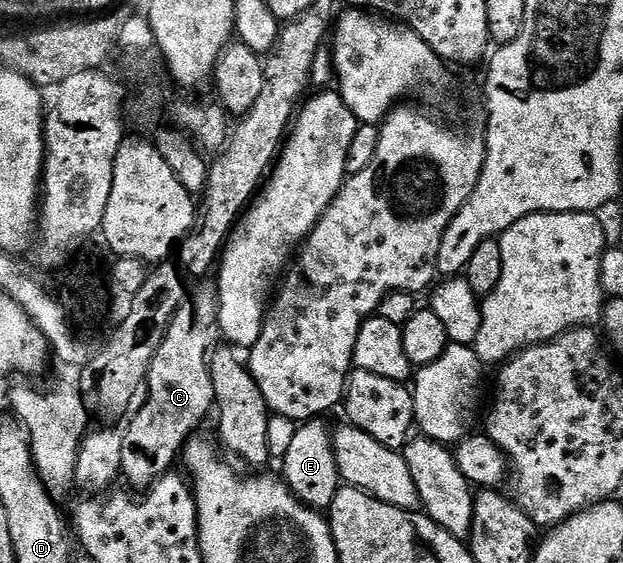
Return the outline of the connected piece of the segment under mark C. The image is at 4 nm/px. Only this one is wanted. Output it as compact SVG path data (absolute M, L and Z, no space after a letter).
M211 285L208 286L202 287L197 294L195 291L190 301L180 306L170 320L166 336L150 360L144 403L142 398L140 411L138 406L131 415L133 418L128 430L123 431L120 474L133 486L133 491L143 492L169 473L184 438L190 437L192 430L199 428L200 421L208 413L213 413L216 397L208 363L217 345L216 338L218 342L221 333L220 327L216 325L216 291Z

